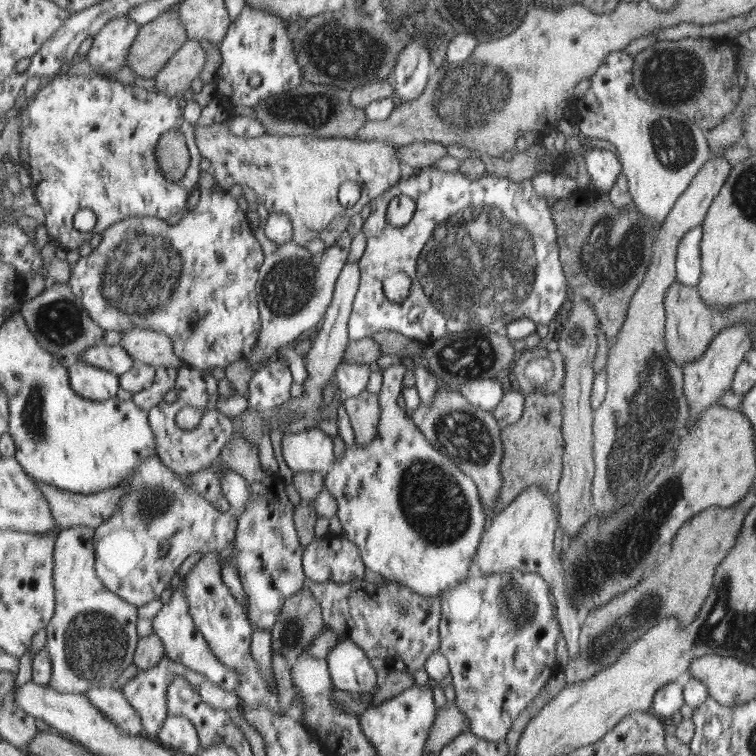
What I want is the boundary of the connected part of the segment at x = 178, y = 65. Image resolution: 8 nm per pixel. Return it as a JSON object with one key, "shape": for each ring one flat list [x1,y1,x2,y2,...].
{"shape":[[188,40,155,76,157,92,167,95,189,93,192,80,204,70,205,60,200,41]]}

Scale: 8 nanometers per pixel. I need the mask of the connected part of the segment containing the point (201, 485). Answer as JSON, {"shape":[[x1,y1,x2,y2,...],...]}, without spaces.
{"shape":[[218,456,217,460,213,460,200,472,182,476,182,480,189,487,197,490,207,501,210,501,210,504,222,510,228,509,228,500,222,493,221,474,224,471,232,471,229,464,225,464,225,460,226,457]]}

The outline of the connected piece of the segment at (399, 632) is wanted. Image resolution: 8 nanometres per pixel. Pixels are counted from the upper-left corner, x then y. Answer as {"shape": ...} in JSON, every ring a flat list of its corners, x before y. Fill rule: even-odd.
{"shape":[[365,579,347,583,308,581,306,587,321,601,326,625,342,638,361,646,381,680,395,670,421,669,429,656,439,651,440,596,418,596,394,580,385,580,380,587]]}

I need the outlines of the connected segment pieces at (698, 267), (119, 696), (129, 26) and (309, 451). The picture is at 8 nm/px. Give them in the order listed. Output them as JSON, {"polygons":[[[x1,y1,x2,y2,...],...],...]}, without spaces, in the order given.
{"polygons":[[[698,225,686,231,678,243,676,281,688,287,697,286,702,273,702,253,700,253,702,235,703,227]],[[94,686,92,690,86,691,85,695,102,713,105,713,105,716,109,717,109,720,122,729,122,733,131,736,144,736,145,729,141,724,140,713,129,703,122,690,113,686]],[[127,15,108,21,95,34,87,53,92,68,104,76,124,68,139,30,139,26]],[[318,427,286,433,281,443,284,460,294,473,319,472,324,475,334,464,332,438]]]}

